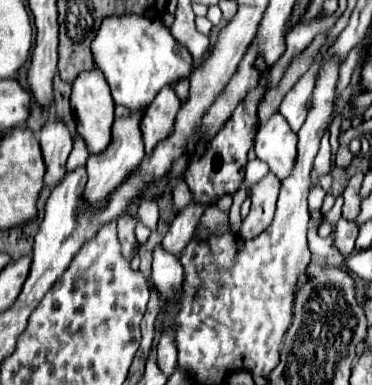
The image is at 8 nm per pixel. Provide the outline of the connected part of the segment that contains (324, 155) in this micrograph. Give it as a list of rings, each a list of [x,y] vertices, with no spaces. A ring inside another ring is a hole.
[[[326,130],[326,134],[322,136],[322,146],[320,152],[316,154],[314,160],[314,170],[312,170],[312,184],[318,184],[318,176],[330,172],[332,168],[332,148],[330,148],[330,132]]]

